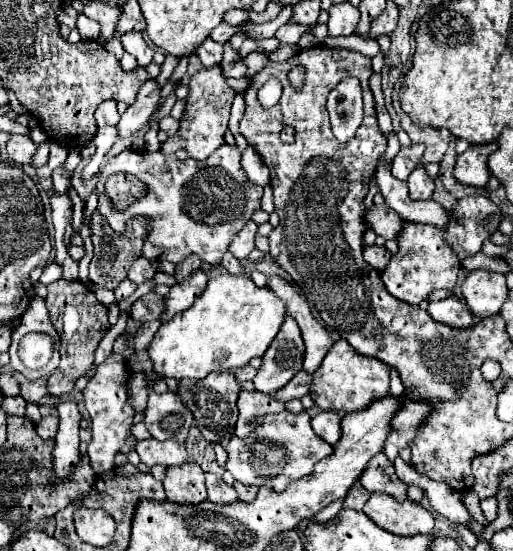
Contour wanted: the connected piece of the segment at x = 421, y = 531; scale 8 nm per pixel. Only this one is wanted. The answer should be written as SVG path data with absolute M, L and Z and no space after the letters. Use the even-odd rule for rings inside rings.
M372 493L364 505L364 513L384 531L394 535L430 535L434 527L434 517L418 503L394 501L390 495Z

